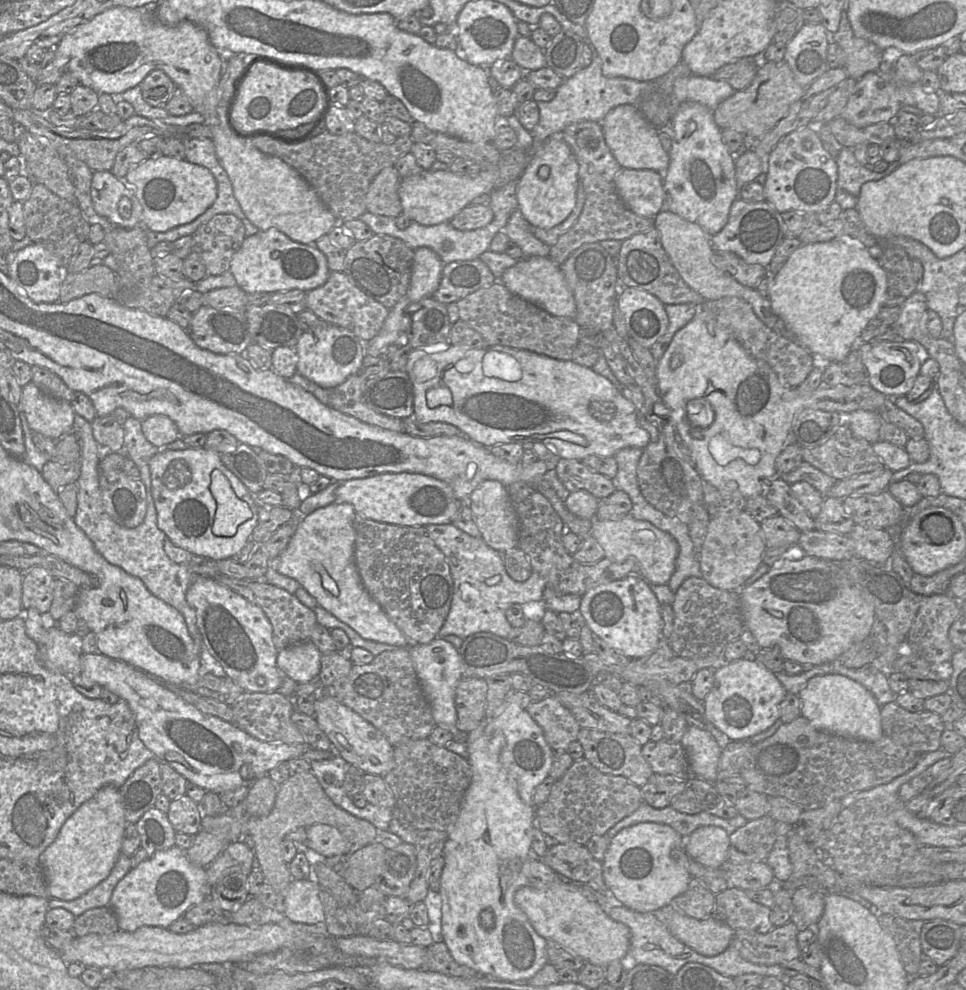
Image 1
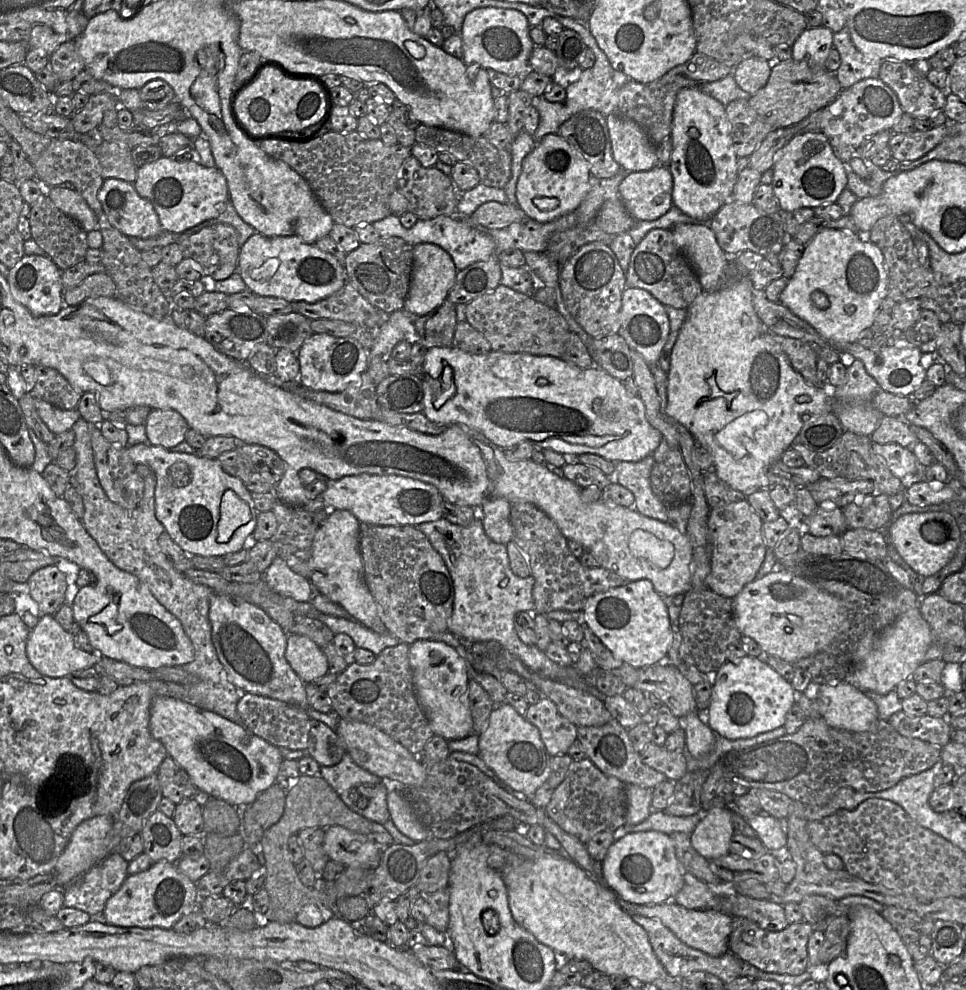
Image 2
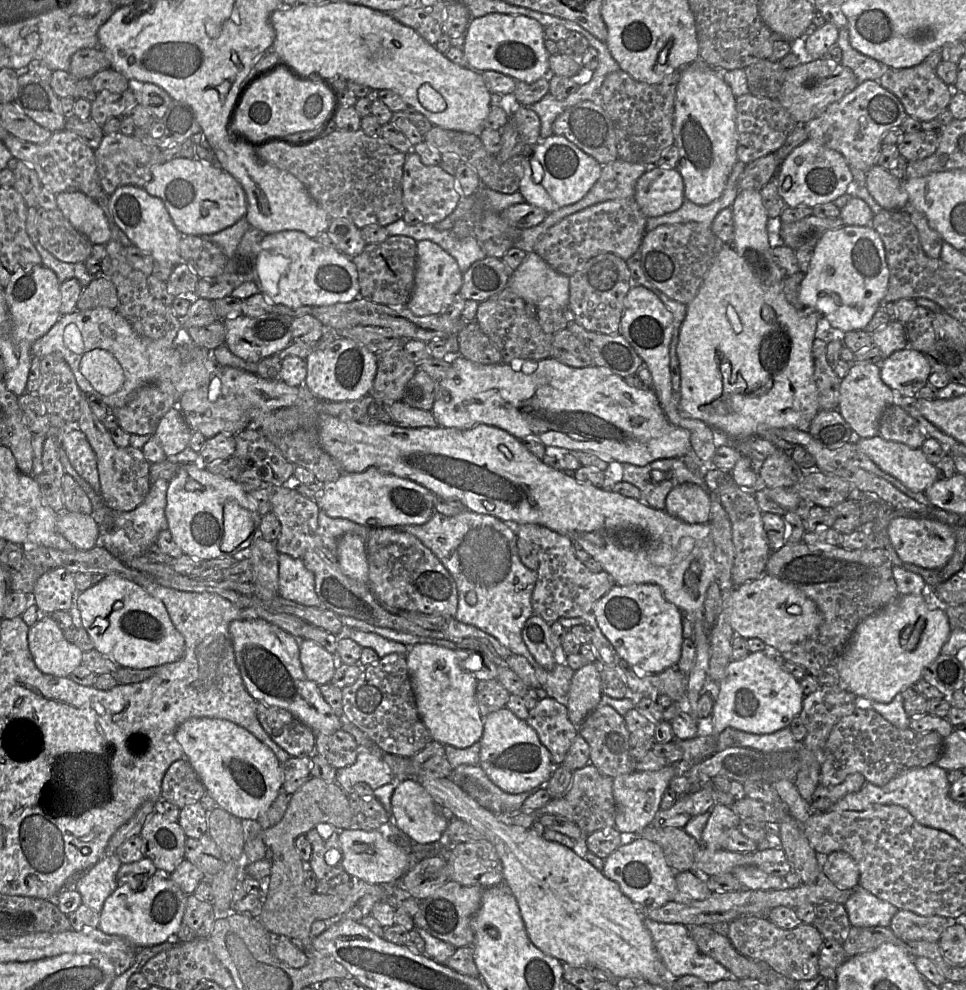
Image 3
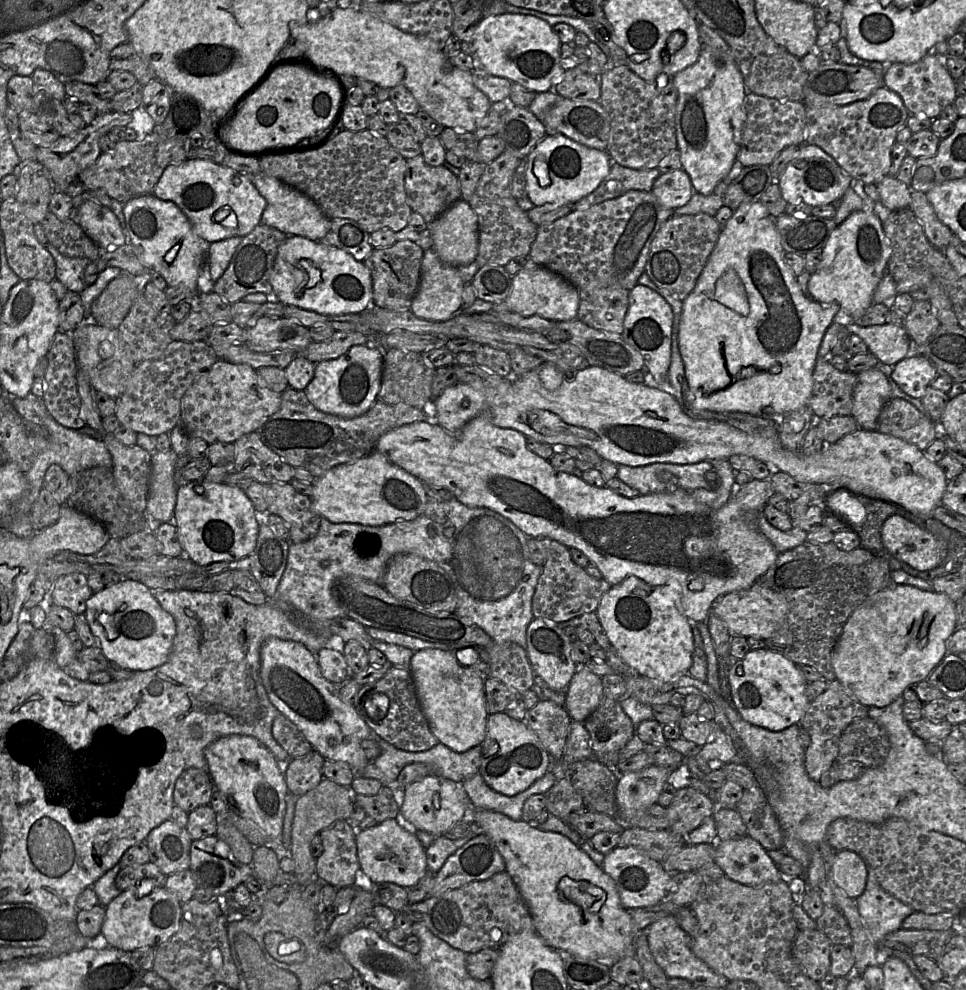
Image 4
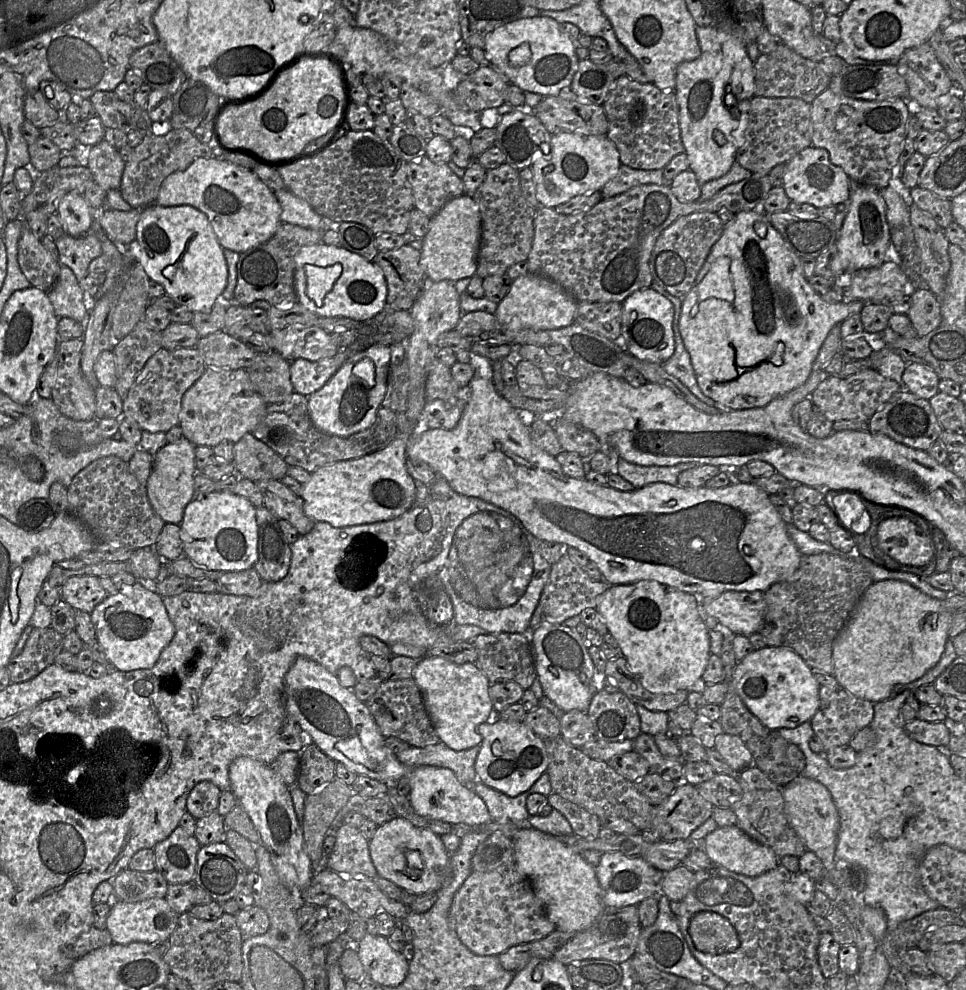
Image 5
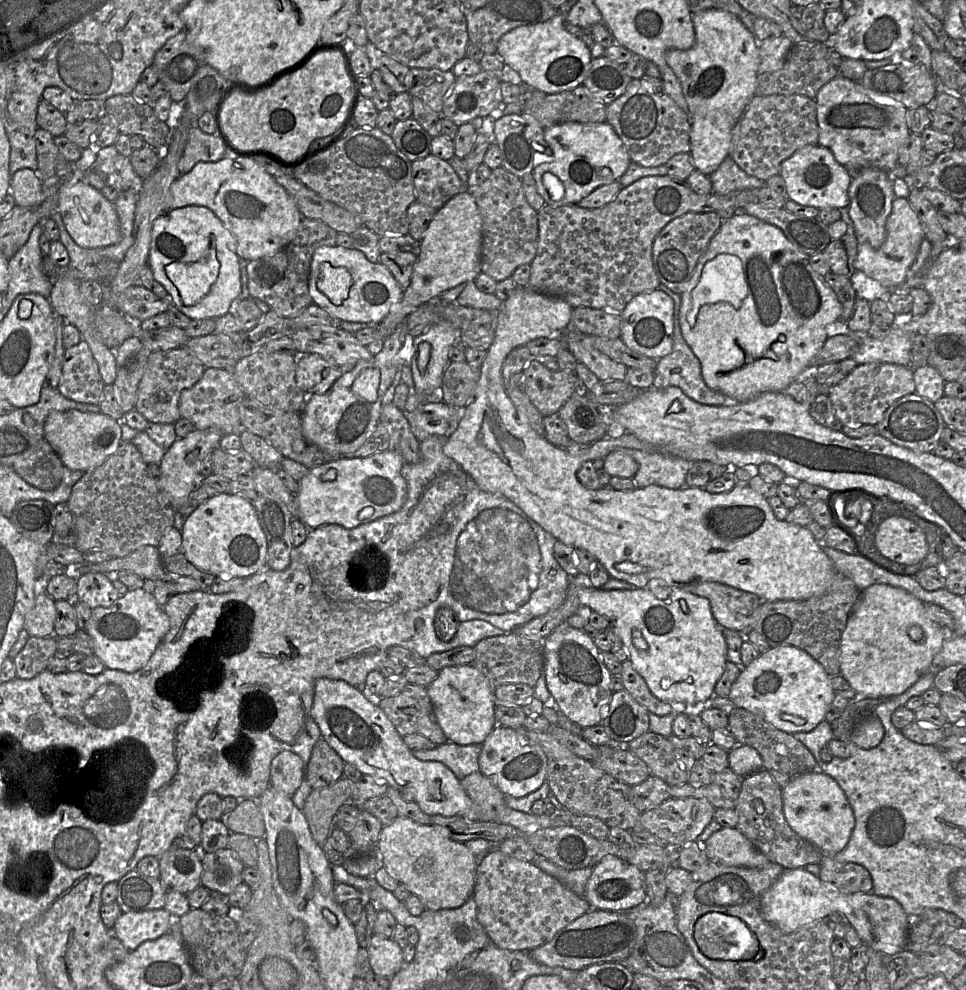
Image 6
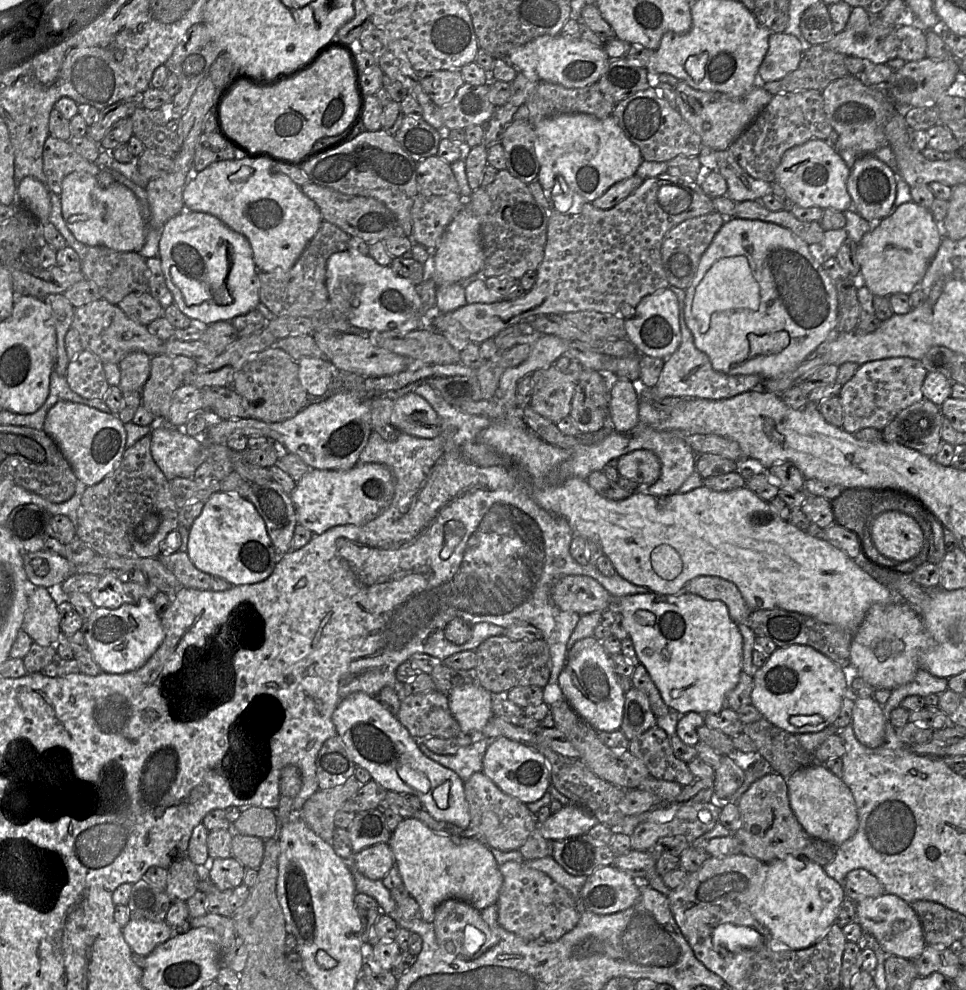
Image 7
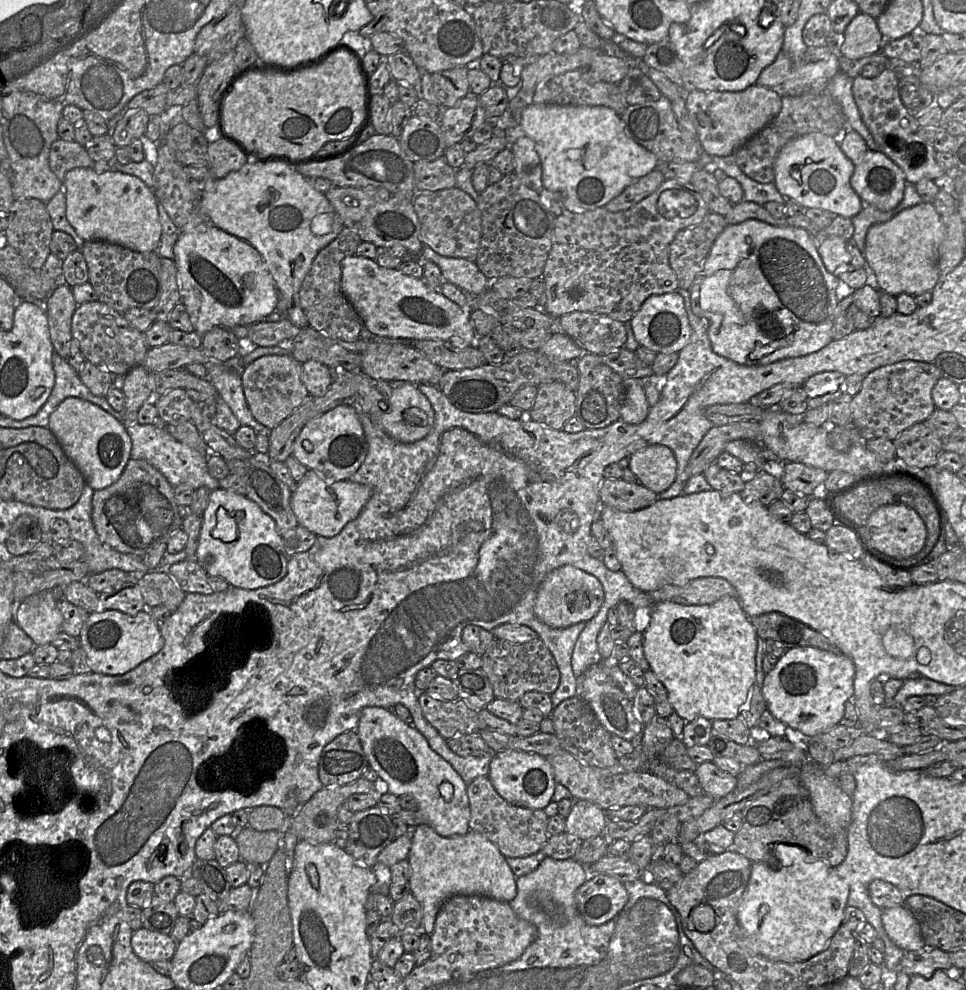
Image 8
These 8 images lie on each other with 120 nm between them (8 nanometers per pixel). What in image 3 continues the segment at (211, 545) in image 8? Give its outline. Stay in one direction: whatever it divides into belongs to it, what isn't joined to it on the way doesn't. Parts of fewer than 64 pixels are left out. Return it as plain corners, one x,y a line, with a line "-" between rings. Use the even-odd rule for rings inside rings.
199,462
186,463
179,468
168,481
166,498
167,528
174,542
188,556
201,560
234,557
237,552
250,547
258,535
261,515
249,493
236,481
209,472

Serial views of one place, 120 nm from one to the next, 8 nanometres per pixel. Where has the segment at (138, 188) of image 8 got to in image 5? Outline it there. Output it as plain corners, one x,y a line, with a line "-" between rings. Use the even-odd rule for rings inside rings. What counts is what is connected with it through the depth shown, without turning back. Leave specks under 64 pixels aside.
69,192
60,200
56,214
69,235
81,237
91,228
96,212
83,195

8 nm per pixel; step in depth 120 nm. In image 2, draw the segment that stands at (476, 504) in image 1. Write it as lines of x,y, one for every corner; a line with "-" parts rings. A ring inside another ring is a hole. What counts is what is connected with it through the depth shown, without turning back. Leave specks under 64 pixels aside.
502,497
487,498
479,507
486,535
495,543
507,545
513,539
511,502

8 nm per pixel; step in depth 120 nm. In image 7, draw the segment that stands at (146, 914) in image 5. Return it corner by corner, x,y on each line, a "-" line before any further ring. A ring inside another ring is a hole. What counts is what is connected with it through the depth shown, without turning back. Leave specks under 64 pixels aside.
131,918
122,928
122,933
133,953
147,956
158,945
173,936
173,928
165,920
155,922

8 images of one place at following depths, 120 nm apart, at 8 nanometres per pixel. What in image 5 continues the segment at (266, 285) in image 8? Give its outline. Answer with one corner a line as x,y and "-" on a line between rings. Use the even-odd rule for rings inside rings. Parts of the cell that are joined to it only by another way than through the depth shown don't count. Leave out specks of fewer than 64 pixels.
156,204
148,205
142,209
142,212
140,214
139,220
136,225
135,239
139,243
140,264
142,265
145,273
151,280
154,280
161,284
165,289
166,294
170,296
178,306
184,306
193,313
208,313
216,302
221,301
221,295
227,286
228,267
224,256
224,248
220,245
206,214
190,205
178,205
170,207
159,206

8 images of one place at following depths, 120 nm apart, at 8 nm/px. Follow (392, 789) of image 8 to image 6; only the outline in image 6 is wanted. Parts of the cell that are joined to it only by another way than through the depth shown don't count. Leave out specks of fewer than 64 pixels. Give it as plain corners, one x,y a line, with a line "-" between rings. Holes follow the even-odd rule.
317,679
311,712
321,737
345,763
354,765
362,774
370,775
398,791
410,790
414,802
430,816
459,815
471,821
480,821
478,807
454,773
441,762
415,758
384,711
371,703
358,687
343,680

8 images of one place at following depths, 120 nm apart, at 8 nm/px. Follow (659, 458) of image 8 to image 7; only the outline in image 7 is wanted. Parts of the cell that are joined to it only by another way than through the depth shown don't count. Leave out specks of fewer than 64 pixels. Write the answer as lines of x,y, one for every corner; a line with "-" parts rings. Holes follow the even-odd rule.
635,450
622,455
617,461
620,476
636,481
640,486
654,484
660,477
661,464
650,450

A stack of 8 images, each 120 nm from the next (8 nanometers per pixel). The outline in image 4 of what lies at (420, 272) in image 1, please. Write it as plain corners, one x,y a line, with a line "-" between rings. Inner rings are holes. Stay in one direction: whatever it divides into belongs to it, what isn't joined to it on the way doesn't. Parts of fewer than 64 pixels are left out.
432,248
424,250
420,283
409,310
425,320
447,321
462,312
465,284
456,267
444,263

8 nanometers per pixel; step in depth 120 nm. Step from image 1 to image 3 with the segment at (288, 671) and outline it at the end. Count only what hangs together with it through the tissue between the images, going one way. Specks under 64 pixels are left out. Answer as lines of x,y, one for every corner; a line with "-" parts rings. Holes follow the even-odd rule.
301,639
299,641
299,658
307,678
318,685
329,684
338,660
318,643

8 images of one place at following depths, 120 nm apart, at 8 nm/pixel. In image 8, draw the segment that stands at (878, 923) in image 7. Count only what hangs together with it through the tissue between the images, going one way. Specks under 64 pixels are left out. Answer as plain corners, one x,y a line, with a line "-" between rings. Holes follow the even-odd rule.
904,905
882,909
881,918
885,932
898,948
910,952
926,946
918,921

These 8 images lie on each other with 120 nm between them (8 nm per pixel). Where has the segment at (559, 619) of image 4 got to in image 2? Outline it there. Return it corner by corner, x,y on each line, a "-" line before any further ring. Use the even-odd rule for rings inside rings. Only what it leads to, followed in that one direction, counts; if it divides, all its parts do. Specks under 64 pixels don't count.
511,502
510,519
513,541
528,559
531,575
535,579
532,595
536,614
551,611
582,611
586,601
593,595
627,583
622,577
603,567
583,566
568,547
568,540
542,509
531,502

